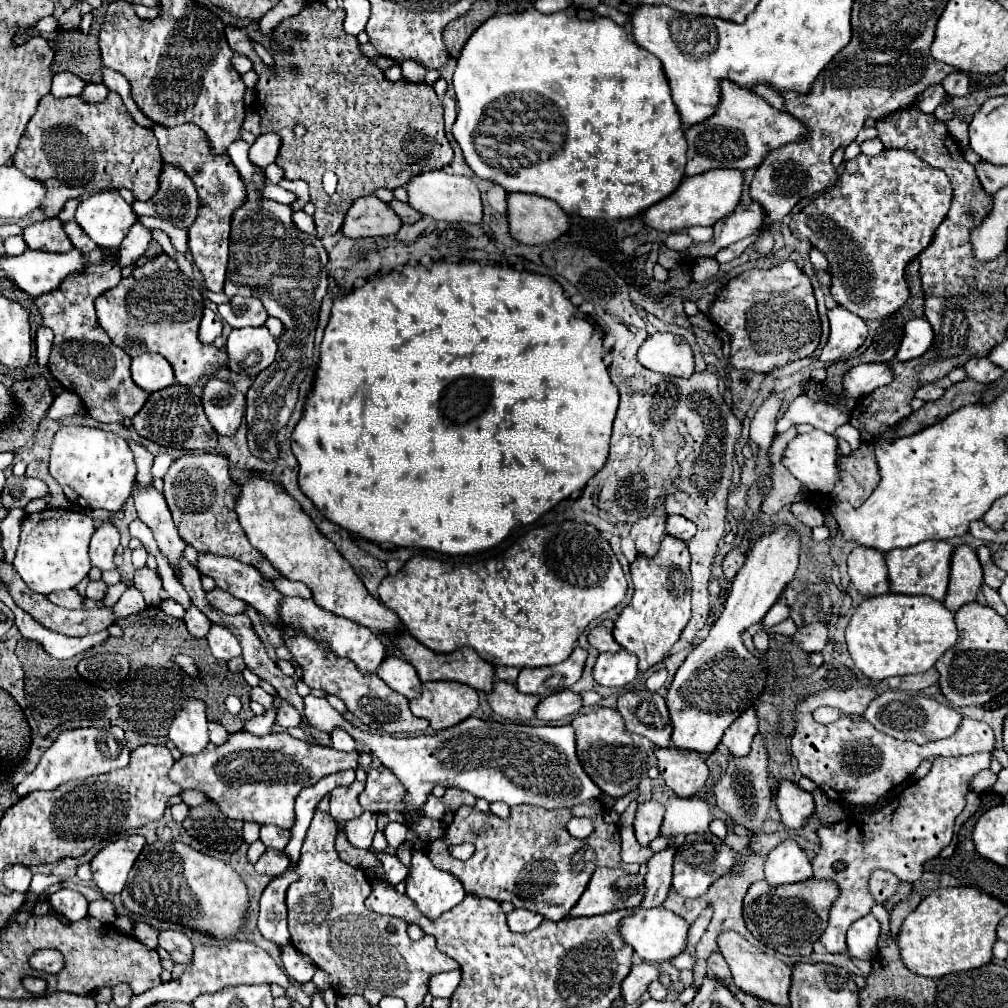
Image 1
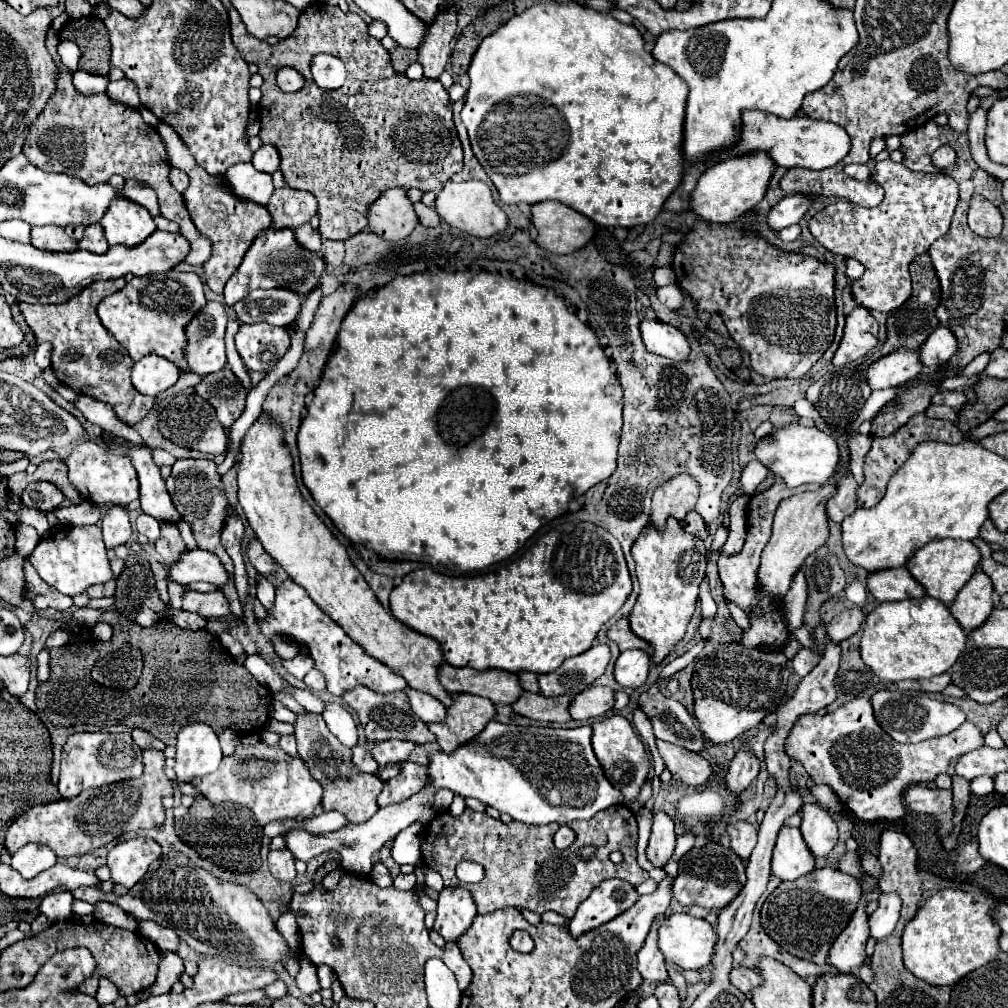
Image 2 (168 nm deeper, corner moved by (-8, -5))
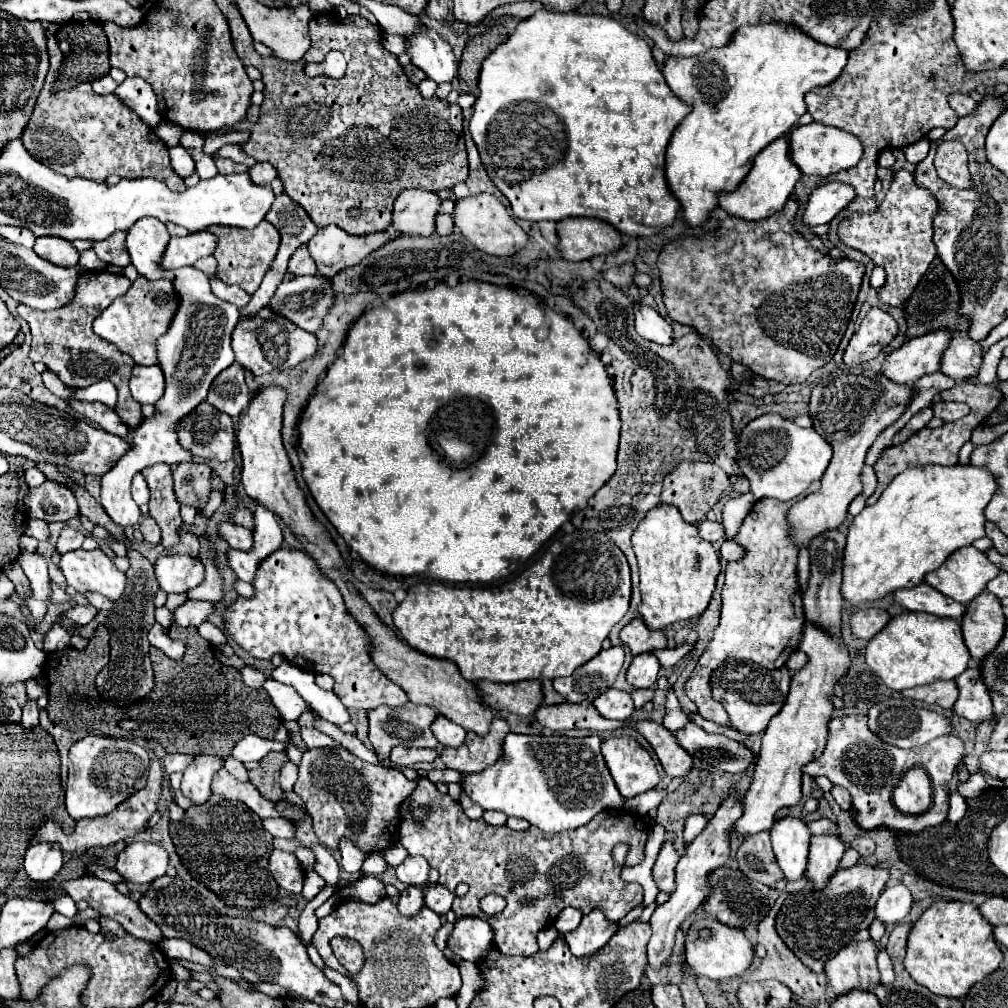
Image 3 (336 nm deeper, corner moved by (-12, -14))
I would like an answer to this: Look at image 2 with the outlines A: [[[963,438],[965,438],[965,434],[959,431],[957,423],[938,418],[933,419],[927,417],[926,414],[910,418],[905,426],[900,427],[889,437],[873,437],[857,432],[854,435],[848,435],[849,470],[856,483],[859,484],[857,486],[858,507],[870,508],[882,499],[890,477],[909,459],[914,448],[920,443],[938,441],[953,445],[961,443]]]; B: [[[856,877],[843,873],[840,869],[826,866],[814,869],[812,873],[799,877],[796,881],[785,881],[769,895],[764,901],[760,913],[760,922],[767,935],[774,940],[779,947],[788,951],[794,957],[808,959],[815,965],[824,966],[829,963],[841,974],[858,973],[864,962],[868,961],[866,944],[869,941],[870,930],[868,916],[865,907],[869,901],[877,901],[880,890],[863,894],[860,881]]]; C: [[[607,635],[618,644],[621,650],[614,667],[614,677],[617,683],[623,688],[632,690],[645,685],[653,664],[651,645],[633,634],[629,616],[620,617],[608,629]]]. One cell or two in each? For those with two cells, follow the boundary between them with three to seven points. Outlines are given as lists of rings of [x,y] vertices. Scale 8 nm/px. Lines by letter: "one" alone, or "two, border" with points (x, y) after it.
A: two, border (873, 437), (862, 464), (864, 479), (859, 484)
B: two, border (863, 894), (858, 899), (857, 907), (847, 924), (829, 947), (826, 957), (828, 962)
C: two, border (621, 651), (630, 648), (642, 648), (649, 651)

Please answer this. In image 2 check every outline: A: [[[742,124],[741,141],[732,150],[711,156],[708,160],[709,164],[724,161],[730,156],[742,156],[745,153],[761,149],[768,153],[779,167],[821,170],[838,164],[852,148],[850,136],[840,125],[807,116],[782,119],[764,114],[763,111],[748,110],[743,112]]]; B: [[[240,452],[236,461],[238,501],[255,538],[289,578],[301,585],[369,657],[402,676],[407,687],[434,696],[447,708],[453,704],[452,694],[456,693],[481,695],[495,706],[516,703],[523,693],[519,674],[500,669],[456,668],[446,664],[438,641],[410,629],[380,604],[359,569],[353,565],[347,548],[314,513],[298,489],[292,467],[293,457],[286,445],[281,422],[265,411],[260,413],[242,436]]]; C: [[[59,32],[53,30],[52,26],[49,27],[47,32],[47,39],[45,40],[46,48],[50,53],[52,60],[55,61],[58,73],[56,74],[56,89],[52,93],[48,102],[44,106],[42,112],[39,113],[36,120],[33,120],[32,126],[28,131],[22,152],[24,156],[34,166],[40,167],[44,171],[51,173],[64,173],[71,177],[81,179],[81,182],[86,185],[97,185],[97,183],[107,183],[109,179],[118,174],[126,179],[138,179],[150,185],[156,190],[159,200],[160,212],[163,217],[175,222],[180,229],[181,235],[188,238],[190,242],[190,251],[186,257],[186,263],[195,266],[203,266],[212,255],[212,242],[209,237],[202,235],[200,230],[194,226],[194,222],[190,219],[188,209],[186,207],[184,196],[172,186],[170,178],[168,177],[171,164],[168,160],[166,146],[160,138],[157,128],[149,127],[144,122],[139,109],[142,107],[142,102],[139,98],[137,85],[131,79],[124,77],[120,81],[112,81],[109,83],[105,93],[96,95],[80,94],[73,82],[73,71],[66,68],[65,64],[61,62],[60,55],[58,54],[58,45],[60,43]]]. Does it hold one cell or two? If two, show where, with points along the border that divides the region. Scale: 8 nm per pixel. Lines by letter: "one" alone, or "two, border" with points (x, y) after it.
A: one
B: two, border (445, 664), (438, 671), (438, 680), (451, 694)
C: two, border (105, 93), (114, 100), (123, 102), (138, 110)

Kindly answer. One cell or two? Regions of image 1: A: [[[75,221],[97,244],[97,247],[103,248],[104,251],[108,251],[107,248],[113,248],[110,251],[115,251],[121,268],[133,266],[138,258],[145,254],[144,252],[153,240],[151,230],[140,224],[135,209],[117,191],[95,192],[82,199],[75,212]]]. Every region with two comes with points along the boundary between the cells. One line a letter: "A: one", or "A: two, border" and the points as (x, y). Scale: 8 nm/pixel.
A: two, border (137, 221), (127, 230), (116, 250)

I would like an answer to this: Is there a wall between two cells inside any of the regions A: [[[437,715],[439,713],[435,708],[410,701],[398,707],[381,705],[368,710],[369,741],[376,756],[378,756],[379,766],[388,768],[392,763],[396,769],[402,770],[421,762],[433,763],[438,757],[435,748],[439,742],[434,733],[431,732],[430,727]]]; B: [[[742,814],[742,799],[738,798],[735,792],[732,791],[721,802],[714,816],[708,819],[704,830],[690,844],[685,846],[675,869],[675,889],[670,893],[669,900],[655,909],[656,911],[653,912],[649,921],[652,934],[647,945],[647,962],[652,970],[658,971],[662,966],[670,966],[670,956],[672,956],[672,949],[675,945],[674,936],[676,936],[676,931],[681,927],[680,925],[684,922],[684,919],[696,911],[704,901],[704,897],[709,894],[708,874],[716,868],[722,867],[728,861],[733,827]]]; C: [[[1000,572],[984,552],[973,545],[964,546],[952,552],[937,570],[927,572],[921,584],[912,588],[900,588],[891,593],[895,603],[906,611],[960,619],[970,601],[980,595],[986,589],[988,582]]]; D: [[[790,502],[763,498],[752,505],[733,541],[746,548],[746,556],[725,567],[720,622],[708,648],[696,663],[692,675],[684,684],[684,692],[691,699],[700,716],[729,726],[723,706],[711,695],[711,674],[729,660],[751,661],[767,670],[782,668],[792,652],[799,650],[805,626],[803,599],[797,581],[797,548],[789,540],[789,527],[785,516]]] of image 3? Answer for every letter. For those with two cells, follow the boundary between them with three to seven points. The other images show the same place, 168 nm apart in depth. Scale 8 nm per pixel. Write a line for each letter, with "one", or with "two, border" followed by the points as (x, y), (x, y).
A: two, border (434, 749), (405, 747), (403, 745), (395, 746), (389, 752), (389, 763)
B: one
C: two, border (923, 581), (946, 596), (966, 605)
D: one

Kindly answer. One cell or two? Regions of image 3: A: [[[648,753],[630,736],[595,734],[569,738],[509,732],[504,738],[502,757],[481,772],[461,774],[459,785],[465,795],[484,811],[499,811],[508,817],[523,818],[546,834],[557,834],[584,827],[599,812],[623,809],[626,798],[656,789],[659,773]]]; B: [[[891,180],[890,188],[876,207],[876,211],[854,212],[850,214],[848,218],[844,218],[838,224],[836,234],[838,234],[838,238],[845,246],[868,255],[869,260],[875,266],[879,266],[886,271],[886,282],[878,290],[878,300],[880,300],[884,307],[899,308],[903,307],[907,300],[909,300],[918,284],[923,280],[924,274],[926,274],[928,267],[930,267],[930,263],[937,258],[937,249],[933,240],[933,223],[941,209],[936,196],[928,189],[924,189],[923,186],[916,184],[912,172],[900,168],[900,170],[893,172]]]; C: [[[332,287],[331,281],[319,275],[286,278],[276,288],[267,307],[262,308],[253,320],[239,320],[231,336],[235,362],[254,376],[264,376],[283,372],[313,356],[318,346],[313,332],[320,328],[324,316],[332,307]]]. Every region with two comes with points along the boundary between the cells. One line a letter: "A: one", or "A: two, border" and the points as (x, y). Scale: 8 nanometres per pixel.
A: two, border (603, 737), (600, 740), (601, 756), (614, 785), (625, 798)
B: one
C: two, border (267, 307), (292, 321), (298, 327), (312, 333)

